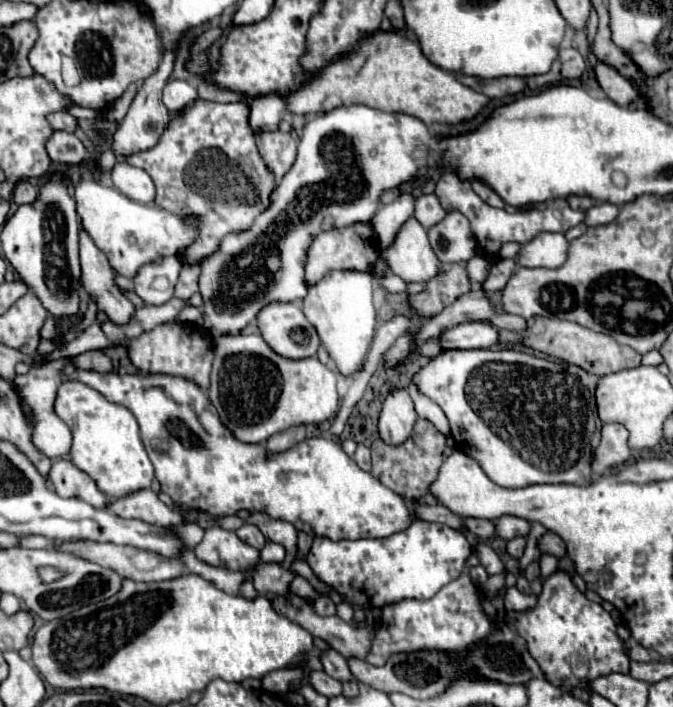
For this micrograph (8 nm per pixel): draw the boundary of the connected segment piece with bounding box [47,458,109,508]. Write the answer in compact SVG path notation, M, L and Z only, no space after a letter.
M63 458L55 460L47 474L47 480L53 484L55 492L61 498L77 496L95 508L105 508L109 504L107 496L95 486L95 482L85 472L75 468L73 462L69 460L63 460Z

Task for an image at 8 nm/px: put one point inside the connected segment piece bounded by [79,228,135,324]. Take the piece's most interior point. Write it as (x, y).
(98, 278)

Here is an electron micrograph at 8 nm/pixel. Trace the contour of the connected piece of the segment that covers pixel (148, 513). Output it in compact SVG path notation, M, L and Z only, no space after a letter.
M143 488L133 494L121 496L121 498L113 500L107 508L113 510L113 514L117 514L121 518L143 520L143 522L149 522L155 526L165 526L165 528L183 522L183 516L177 514L175 510L167 508L151 488Z

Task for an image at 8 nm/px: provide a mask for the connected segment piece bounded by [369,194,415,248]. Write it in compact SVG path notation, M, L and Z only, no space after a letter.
M399 194L397 200L393 200L391 204L381 204L377 214L369 222L377 234L381 248L387 248L393 242L399 226L413 216L413 210L415 210L413 194Z

